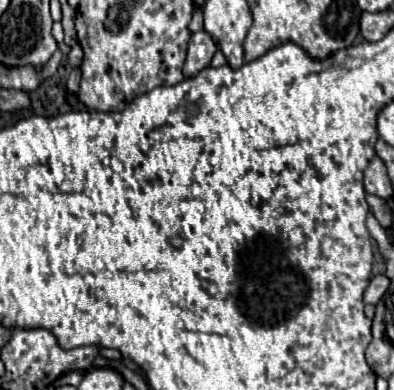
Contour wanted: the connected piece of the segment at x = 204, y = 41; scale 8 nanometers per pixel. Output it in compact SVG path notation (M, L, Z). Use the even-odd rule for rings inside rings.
M204 30L194 32L190 38L190 44L188 44L188 58L184 64L184 76L194 76L194 74L198 74L198 70L210 66L210 60L216 50L218 48L208 32L204 32Z

